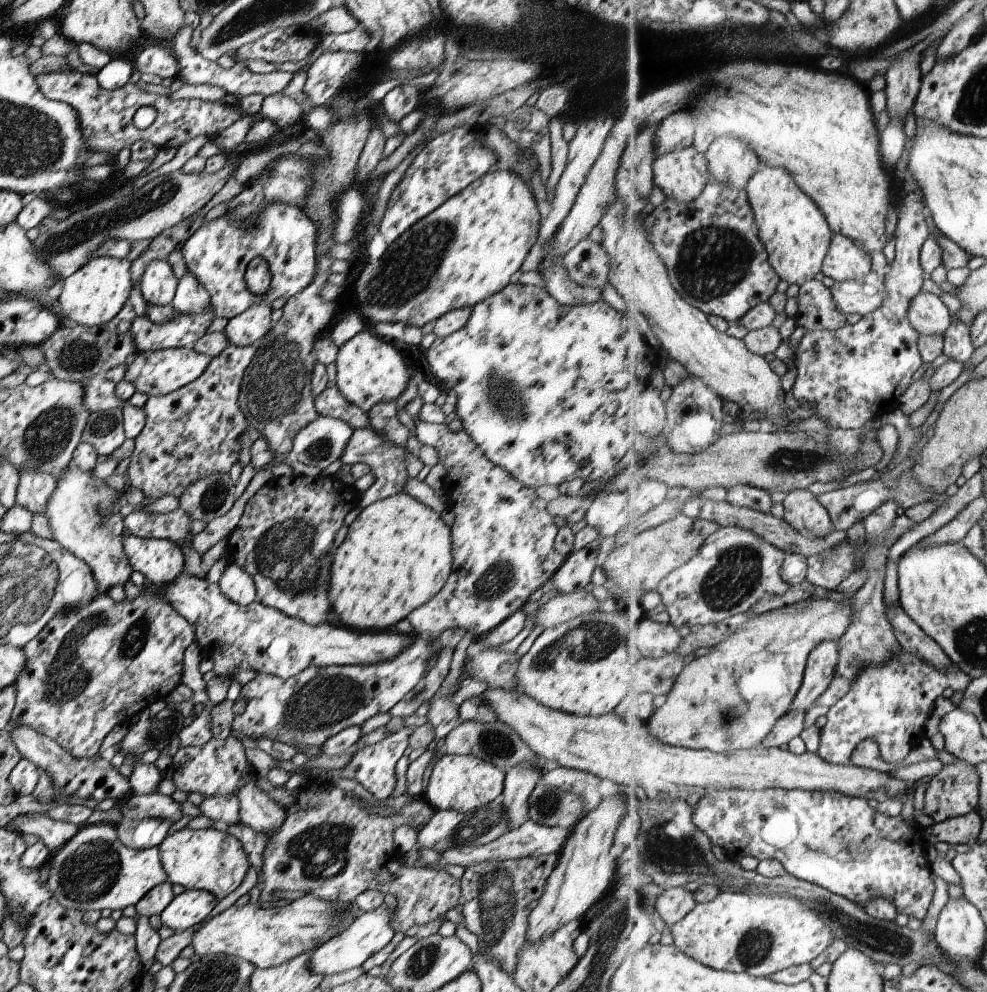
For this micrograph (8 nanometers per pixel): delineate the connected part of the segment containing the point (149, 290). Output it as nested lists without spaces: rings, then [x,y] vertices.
[[[170,260],[151,261],[140,278],[139,292],[146,306],[165,306],[172,301],[177,280]]]

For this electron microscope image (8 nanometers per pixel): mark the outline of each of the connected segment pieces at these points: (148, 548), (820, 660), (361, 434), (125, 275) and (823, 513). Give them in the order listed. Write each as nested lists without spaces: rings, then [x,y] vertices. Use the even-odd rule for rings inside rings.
[[[126,534],[122,545],[129,566],[141,572],[149,584],[166,585],[182,571],[183,555],[177,544],[169,539],[159,539],[156,535],[140,539]]]
[[[825,641],[808,658],[806,673],[789,713],[803,713],[811,708],[835,678],[840,659],[839,641]]]
[[[371,426],[363,427],[352,432],[343,452],[339,455],[341,464],[355,464],[364,462],[369,466],[370,473],[375,476],[374,483],[361,495],[361,505],[367,506],[379,499],[390,497],[402,492],[403,484],[397,482],[406,478],[403,458],[409,451],[408,448],[396,447],[386,437],[376,433]]]
[[[91,257],[71,275],[63,278],[61,293],[57,298],[56,312],[83,327],[96,327],[109,322],[127,302],[132,288],[130,264],[126,258]]]
[[[795,489],[783,501],[784,518],[809,540],[823,538],[835,531],[830,512],[818,496],[806,489]]]

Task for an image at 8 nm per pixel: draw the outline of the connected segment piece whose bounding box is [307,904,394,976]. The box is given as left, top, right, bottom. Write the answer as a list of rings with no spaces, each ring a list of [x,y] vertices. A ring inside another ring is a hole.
[[[383,904],[375,910],[360,912],[360,915],[355,917],[355,920],[352,920],[345,930],[318,946],[310,954],[310,960],[307,963],[310,973],[325,976],[325,974],[335,974],[335,972],[343,972],[343,970],[361,966],[371,954],[381,950],[391,940],[394,934],[394,930],[390,927],[391,915],[392,911],[385,910]]]

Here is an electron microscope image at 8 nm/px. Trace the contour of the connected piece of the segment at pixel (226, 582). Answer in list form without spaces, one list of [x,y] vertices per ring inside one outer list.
[[[228,562],[216,583],[220,593],[235,604],[246,605],[255,598],[254,582],[239,565]]]

